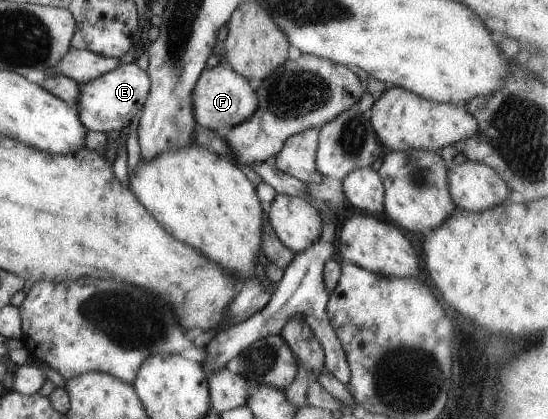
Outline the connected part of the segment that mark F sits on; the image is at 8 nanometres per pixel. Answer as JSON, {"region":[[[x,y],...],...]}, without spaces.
{"region":[[[220,62],[211,69],[204,69],[192,89],[192,104],[196,122],[213,132],[224,132],[235,127],[258,108],[259,100],[256,91],[249,86],[249,80],[233,68]]]}

